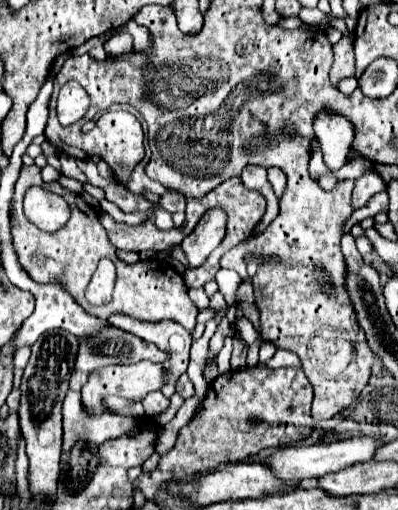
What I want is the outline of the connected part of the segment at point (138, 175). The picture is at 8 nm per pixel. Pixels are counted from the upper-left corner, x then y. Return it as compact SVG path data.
M130 111L142 124L145 133L144 139L144 147L145 147L145 156L142 159L141 163L135 167L135 171L133 171L133 175L131 175L131 181L129 181L129 189L131 192L143 195L143 193L154 193L155 195L162 196L169 189L165 187L165 185L159 185L157 181L151 181L147 175L145 175L145 165L149 162L151 158L151 149L148 144L147 138L147 125L145 121L142 119L141 114L138 111Z

